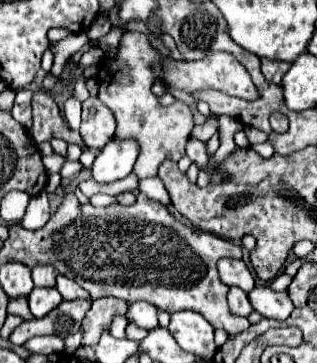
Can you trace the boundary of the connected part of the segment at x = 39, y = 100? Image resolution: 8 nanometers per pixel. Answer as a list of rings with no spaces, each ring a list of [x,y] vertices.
[[[40,89],[34,91],[32,97],[32,111],[34,111],[34,123],[28,129],[28,135],[32,135],[32,141],[38,145],[42,141],[50,141],[52,137],[64,139],[66,143],[75,143],[80,145],[82,151],[87,149],[81,135],[74,135],[72,129],[68,129],[68,125],[64,123],[60,109],[56,105],[56,101],[52,99],[50,91]]]

